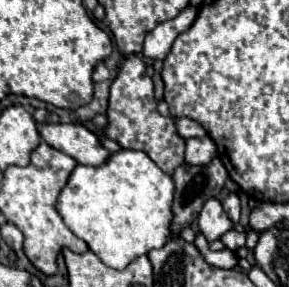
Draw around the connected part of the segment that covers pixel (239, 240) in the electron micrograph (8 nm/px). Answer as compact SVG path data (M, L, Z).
M230 230L230 232L226 232L222 238L222 244L228 248L228 250L238 250L238 248L242 248L244 244L246 244L246 236L244 234L240 234L240 232L234 232L234 230Z

